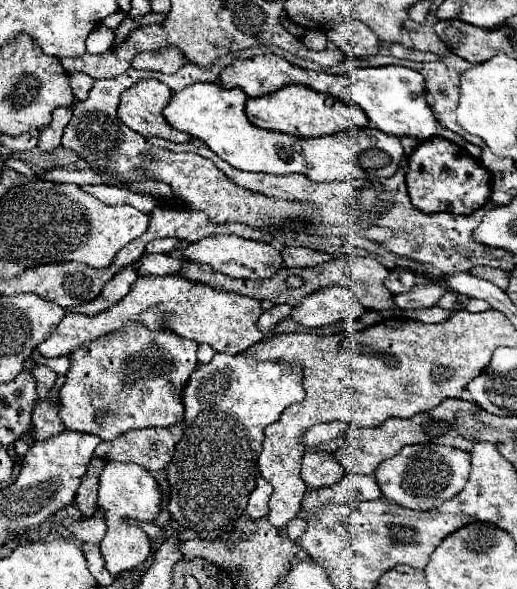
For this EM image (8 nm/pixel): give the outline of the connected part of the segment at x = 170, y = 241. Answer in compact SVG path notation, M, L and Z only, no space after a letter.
M169 236L169 238L159 238L159 240L153 240L145 246L145 252L151 254L151 252L159 252L159 254L167 254L171 250L175 250L179 246L179 240Z

